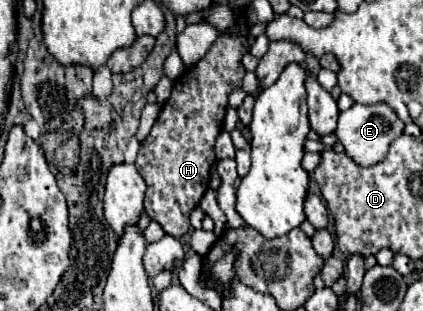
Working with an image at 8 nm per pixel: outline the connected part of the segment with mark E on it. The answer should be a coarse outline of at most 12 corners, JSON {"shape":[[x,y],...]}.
{"shape":[[386,105],[340,111],[336,137],[360,167],[380,163],[404,123]]}

